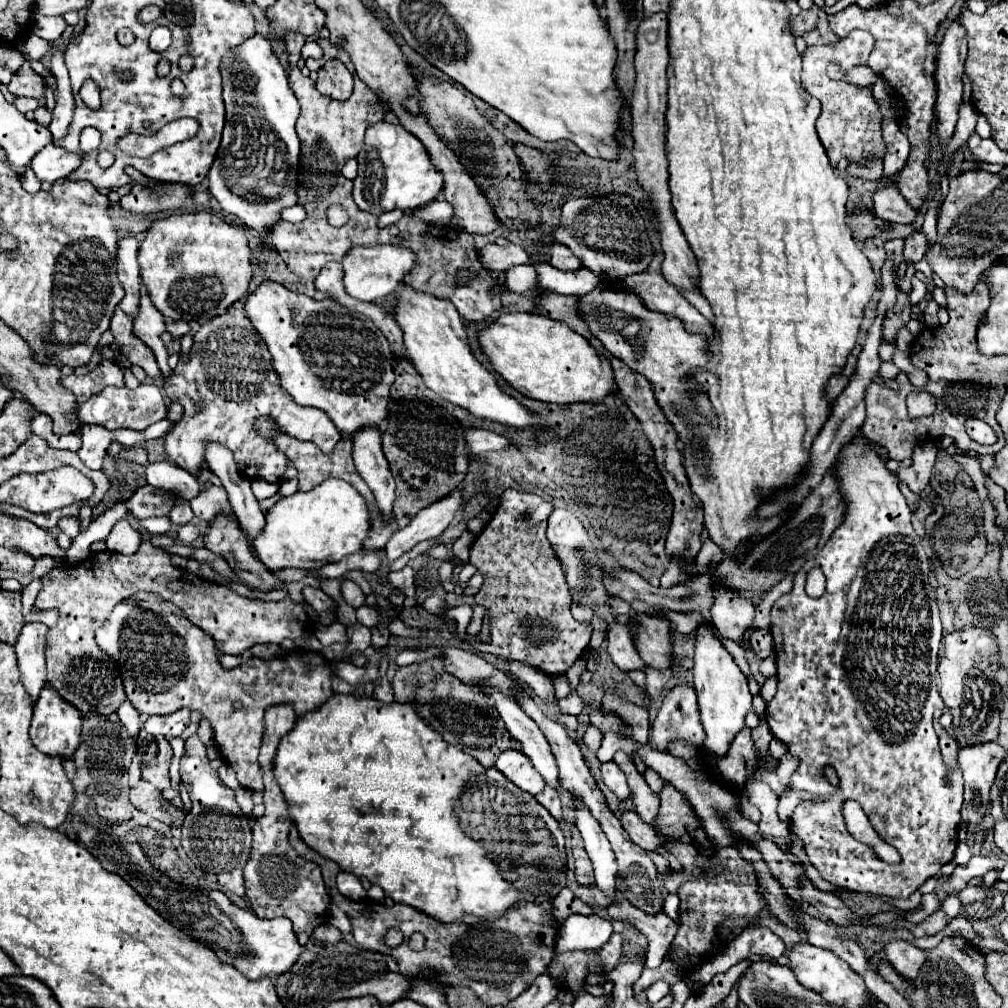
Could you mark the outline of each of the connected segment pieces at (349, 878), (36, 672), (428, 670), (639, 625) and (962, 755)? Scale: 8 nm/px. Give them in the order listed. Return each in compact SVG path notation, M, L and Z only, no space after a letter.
M339 872L337 874L337 890L349 900L363 900L367 896L359 878L355 874L349 874L349 872Z
M25 624L21 630L21 636L15 644L17 664L21 672L21 682L35 704L39 698L39 692L45 684L45 658L43 658L43 646L45 646L45 624Z
M443 658L421 660L397 668L391 686L395 702L413 702L417 714L435 732L439 732L445 742L463 750L465 754L471 754L483 768L493 768L493 762L501 752L519 750L519 742L513 742L503 722L499 722L495 704L487 696L483 696L475 686L465 686L459 682L459 678L447 674L443 670Z
M633 614L633 622L629 624L631 640L633 644L637 644L639 656L645 660L647 666L665 670L675 664L671 656L669 630L669 622L661 616Z
M997 742L959 748L959 768L963 770L965 780L965 802L961 808L961 820L969 832L975 832L981 826L989 810L989 790L1005 756L1007 750L1001 748Z

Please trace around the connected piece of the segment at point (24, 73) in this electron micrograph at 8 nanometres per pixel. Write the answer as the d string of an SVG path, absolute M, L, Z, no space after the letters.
M24 63L13 75L8 84L8 90L16 96L39 99L45 96L43 77L31 70L28 63Z

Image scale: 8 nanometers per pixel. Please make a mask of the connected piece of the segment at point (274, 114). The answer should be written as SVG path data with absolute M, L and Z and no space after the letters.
M251 36L241 46L231 50L225 60L227 62L219 64L223 76L225 128L215 162L209 170L209 192L227 214L235 214L249 228L257 230L261 238L267 238L267 226L279 220L279 210L295 204L295 190L299 184L299 138L295 132L299 102L287 84L285 68L265 36Z

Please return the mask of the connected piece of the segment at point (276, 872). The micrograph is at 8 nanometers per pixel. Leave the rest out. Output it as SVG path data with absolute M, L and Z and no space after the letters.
M273 706L265 714L267 730L265 730L261 754L259 754L259 764L265 778L265 792L263 792L265 814L257 818L253 824L253 850L243 868L243 878L245 878L245 894L251 902L253 912L259 918L273 918L273 916L289 918L299 944L305 946L313 930L325 922L331 898L325 890L321 868L315 862L307 862L303 856L299 856L287 840L289 828L291 828L291 814L287 812L287 802L283 798L283 792L273 778L273 760L277 754L277 746L281 738L289 734L295 720L297 718L291 706Z

